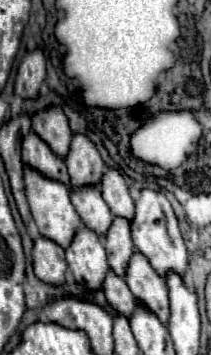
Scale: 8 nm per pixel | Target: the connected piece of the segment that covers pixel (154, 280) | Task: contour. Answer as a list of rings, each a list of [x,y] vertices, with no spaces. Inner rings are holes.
[[[134,252],[124,280],[130,292],[134,294],[134,298],[142,300],[142,304],[146,304],[146,308],[150,308],[150,312],[154,312],[158,320],[162,320],[162,324],[168,324],[168,318],[170,318],[168,286],[166,286],[166,280],[152,270],[146,256],[142,256],[140,252]]]

